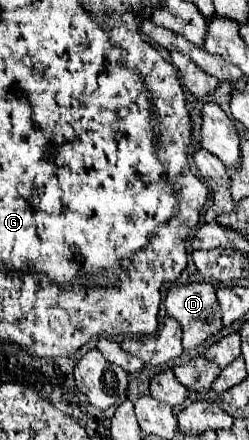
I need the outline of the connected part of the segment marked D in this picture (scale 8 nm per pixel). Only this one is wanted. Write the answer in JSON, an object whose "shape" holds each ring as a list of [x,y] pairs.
{"shape":[[[206,282],[198,284],[180,284],[180,286],[170,286],[166,290],[164,306],[166,312],[176,318],[182,326],[182,346],[184,350],[196,348],[200,342],[204,342],[208,336],[216,334],[222,328],[222,316],[218,314],[218,302],[214,302],[214,292],[216,288]]]}

